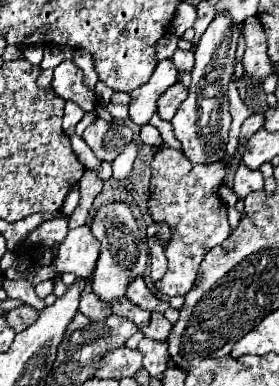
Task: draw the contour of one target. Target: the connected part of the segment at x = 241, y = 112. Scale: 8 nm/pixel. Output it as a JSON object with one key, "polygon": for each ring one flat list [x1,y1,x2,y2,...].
{"polygon":[[235,76,232,77,232,83,230,83,230,113,232,113,232,127,230,127,230,141,228,141,228,157,234,159,238,157,236,155,236,147,238,147,238,135,240,135,240,127,244,123,244,119,250,115,248,107,242,103,238,91,236,91]]}

